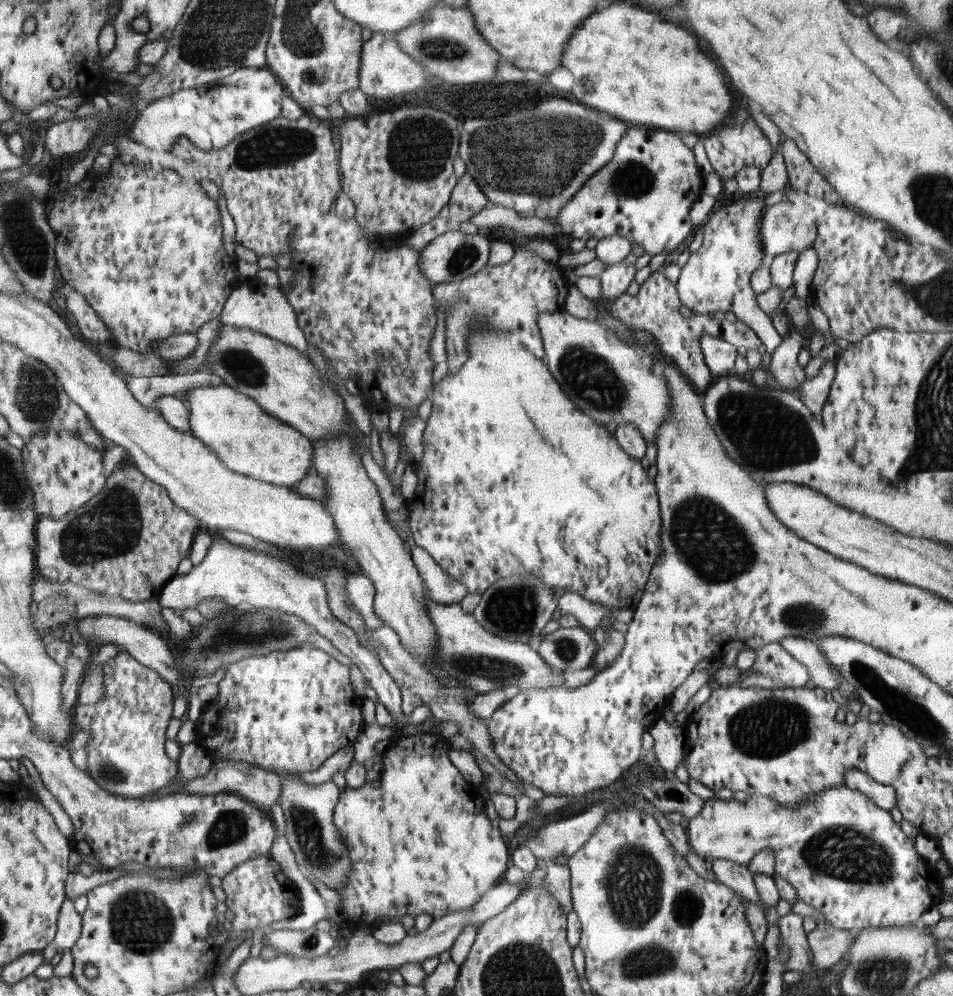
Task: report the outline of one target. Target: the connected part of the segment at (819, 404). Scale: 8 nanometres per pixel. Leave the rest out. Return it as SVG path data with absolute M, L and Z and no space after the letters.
M826 361L822 365L821 371L809 380L808 385L798 389L797 394L802 399L802 402L819 420L821 419L823 404L828 398L835 374L836 364L832 361Z

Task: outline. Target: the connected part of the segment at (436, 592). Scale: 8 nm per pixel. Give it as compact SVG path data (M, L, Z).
M415 547L412 556L419 575L423 577L428 600L445 605L460 604L462 598L469 593L467 586L448 576L424 548Z

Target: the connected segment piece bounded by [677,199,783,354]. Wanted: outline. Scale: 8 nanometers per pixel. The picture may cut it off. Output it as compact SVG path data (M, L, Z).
M750 199L737 202L729 201L713 210L708 221L703 224L703 243L696 252L690 255L684 267L681 268L677 283L683 304L690 309L692 314L710 315L718 311L723 313L734 312L737 318L747 324L760 337L766 346L766 350L772 354L780 346L783 338L772 325L771 316L763 312L758 306L758 302L756 302L757 293L751 284L753 272L760 268L765 260L763 239L760 238L760 223L762 223L765 206L767 205L761 199Z

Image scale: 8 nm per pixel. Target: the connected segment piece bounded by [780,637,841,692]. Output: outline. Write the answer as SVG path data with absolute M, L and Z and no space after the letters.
M788 637L780 641L780 644L794 659L806 666L815 687L825 688L830 692L838 688L841 677L837 668L827 662L816 643L807 639Z

